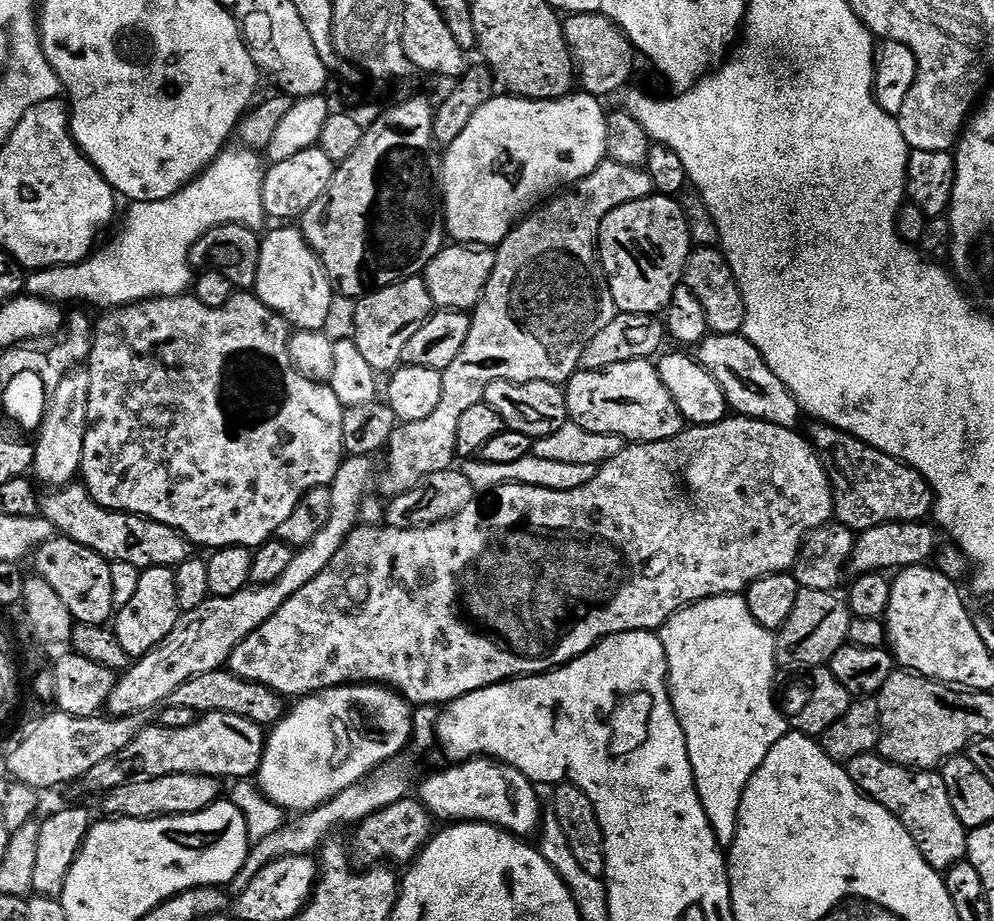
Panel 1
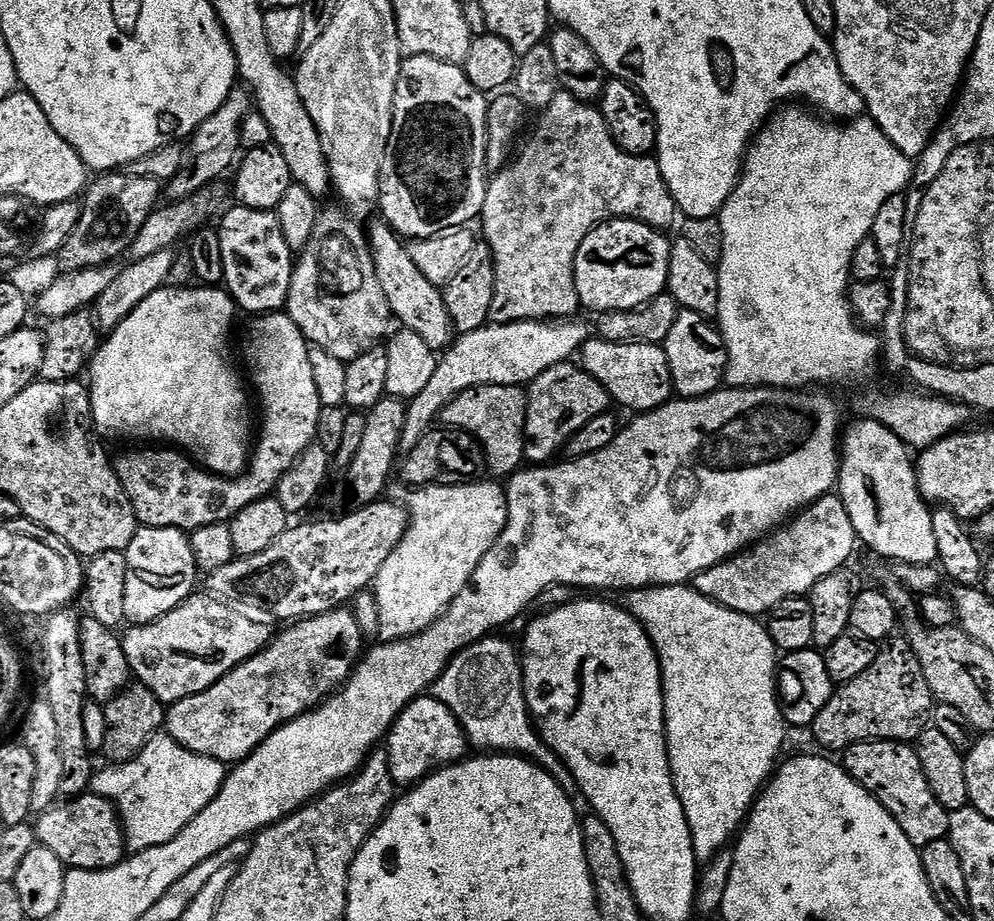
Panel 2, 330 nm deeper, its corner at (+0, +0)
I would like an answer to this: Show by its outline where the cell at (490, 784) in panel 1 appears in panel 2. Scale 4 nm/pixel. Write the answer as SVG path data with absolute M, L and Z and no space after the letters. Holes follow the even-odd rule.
M431 694L418 696L406 705L402 714L392 723L392 730L386 737L386 751L390 762L392 780L398 786L415 786L426 776L441 768L449 768L451 764L458 764L469 755L470 745L464 727L454 718L454 714L440 700Z

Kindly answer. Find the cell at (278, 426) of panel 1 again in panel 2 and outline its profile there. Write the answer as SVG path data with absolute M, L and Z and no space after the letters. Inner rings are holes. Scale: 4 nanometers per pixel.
M287 311L260 314L253 320L256 321L248 328L248 368L252 371L251 387L254 392L256 387L260 395L260 412L258 408L258 435L247 468L235 478L218 476L172 446L140 446L137 452L122 453L114 460L116 476L122 482L137 521L143 527L178 528L190 534L202 526L226 524L246 510L250 502L258 502L264 496L273 495L282 474L286 474L286 470L290 470L290 466L294 466L300 455L314 443L322 405L318 398L318 385L314 382L314 366L310 366L312 348L308 339L298 330Z

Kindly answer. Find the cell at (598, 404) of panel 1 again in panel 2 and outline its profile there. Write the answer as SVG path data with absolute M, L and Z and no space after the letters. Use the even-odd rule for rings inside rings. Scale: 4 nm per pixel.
M576 362L550 366L550 370L538 374L538 378L527 385L526 391L528 405L524 423L524 458L532 466L544 466L555 461L572 436L576 436L591 419L607 413L610 408L607 390Z

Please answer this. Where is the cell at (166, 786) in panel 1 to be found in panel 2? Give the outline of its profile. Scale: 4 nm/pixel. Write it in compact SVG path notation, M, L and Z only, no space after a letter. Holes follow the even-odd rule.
M90 790L82 796L57 803L48 811L39 813L35 820L36 844L46 850L54 850L54 855L64 863L65 869L81 868L97 872L112 868L125 859L124 826L120 823L116 807Z

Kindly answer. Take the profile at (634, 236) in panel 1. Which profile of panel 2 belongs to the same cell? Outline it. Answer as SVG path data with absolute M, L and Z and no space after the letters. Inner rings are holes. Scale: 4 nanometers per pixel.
M607 220L605 224L600 224L586 238L582 238L582 246L578 246L578 254L574 258L574 282L578 290L578 298L585 309L589 308L593 314L601 312L613 312L614 310L630 310L631 308L641 308L643 304L648 304L655 296L661 295L668 286L668 271L670 270L670 254L672 253L672 240L669 239L661 229L651 228L648 224L643 224L640 220Z

